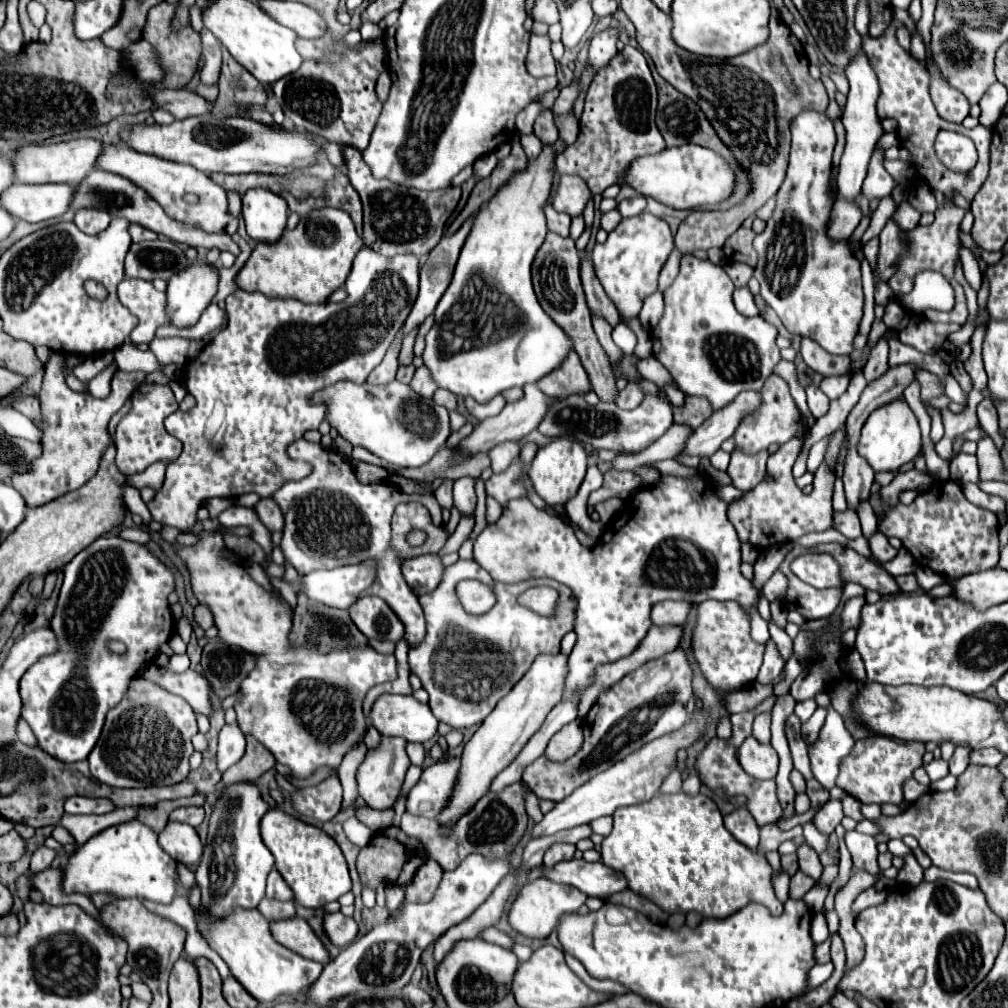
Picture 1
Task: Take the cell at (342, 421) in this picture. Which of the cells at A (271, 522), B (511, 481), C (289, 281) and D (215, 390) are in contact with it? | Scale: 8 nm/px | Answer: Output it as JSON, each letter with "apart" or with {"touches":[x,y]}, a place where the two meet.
{"A":"apart","B":"apart","C":"apart","D":{"touches":[330,386]}}

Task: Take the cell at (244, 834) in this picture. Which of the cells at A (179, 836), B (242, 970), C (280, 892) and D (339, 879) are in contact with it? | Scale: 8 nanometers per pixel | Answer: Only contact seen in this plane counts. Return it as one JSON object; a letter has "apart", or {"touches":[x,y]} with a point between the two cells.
{"A":{"touches":[202,854]},"B":{"touches":[228,914]},"C":{"touches":[266,881]},"D":{"touches":[263,841]}}

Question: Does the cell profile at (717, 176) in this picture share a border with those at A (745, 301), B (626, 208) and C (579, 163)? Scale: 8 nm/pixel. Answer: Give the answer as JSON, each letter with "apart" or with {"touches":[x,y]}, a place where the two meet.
{"A":"apart","B":{"touches":[643,196]},"C":{"touches":[639,158]}}

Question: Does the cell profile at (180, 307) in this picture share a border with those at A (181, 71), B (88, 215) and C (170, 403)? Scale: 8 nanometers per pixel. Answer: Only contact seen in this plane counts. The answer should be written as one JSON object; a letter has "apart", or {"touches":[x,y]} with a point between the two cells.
{"A":"apart","B":"apart","C":"apart"}

